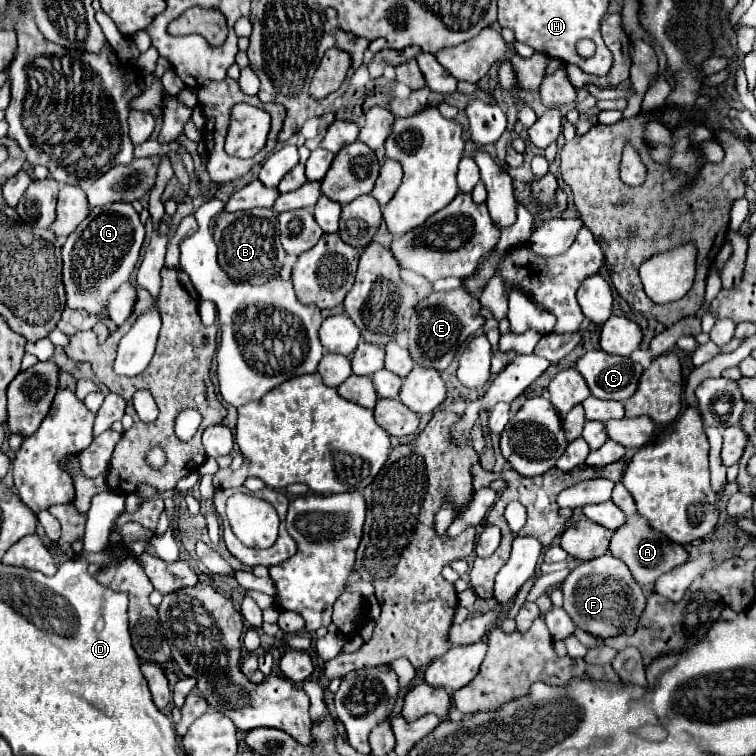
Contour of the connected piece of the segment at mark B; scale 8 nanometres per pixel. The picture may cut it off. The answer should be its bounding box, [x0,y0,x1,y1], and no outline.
[214,208,284,284]

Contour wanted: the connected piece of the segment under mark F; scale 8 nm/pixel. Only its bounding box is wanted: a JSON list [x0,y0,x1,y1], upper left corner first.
[562,554,646,638]

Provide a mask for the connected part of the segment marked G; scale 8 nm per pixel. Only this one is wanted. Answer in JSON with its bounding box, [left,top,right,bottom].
[62,202,144,314]

